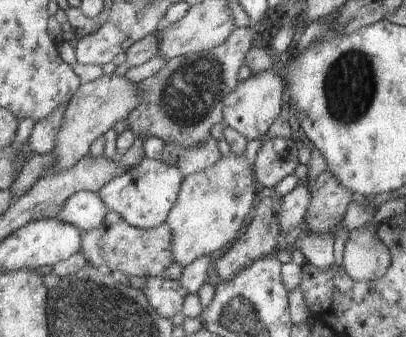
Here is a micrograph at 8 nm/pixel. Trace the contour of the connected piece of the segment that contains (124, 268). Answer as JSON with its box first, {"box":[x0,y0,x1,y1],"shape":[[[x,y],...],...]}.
{"box":[80,209,172,277],"shape":[[[108,209],[98,228],[82,231],[80,254],[86,262],[109,271],[118,271],[132,277],[158,277],[172,262],[170,242],[172,234],[168,224],[150,230],[139,230],[128,225],[116,212]]]}

